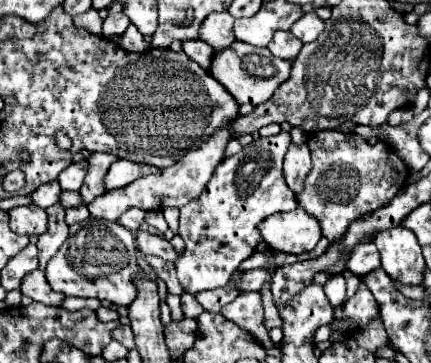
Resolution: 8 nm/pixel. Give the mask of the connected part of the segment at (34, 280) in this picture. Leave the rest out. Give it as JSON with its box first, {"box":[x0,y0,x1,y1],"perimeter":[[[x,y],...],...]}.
{"box":[22,269,66,307],"perimeter":[[[38,269],[28,273],[22,281],[22,293],[28,295],[32,301],[38,301],[38,303],[44,303],[44,305],[54,305],[54,307],[60,307],[62,301],[66,299],[64,293],[56,293],[48,287],[46,283],[46,277],[44,273],[40,273]]]}

